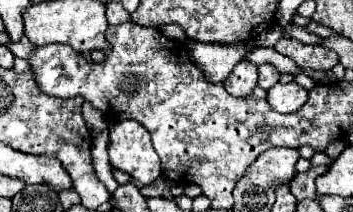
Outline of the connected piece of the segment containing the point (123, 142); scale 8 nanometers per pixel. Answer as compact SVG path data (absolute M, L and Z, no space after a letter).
M125 120L111 126L107 152L113 168L131 174L133 180L143 186L161 176L159 156L151 146L149 132L135 120Z

